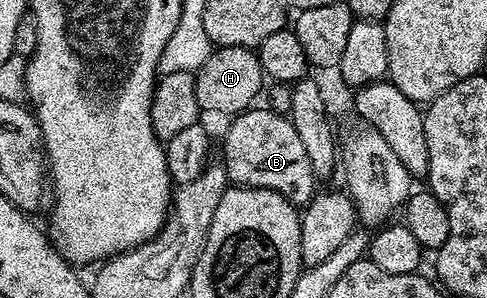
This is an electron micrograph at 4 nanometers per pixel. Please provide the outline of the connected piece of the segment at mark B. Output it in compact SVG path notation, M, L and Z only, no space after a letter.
M252 106L230 121L223 136L221 163L232 185L264 188L281 194L291 204L305 206L317 194L317 177L305 154L301 137L286 115L270 107Z

